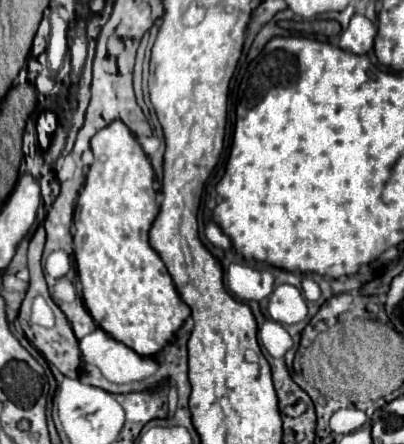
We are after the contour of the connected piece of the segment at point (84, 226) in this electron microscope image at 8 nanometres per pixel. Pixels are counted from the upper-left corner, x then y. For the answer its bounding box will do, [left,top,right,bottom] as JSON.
[74,119,190,357]

